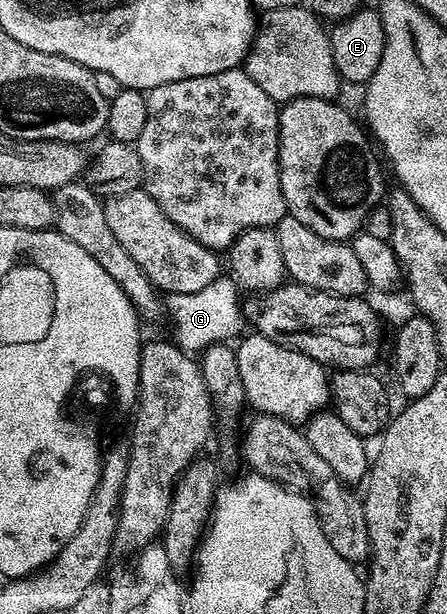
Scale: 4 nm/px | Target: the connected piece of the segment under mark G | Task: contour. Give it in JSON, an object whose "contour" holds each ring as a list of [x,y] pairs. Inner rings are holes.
{"contour":[[[221,276],[202,290],[182,294],[173,292],[165,299],[165,311],[174,328],[174,342],[189,354],[204,351],[211,344],[232,340],[244,327],[242,302],[239,287],[231,277]]]}

